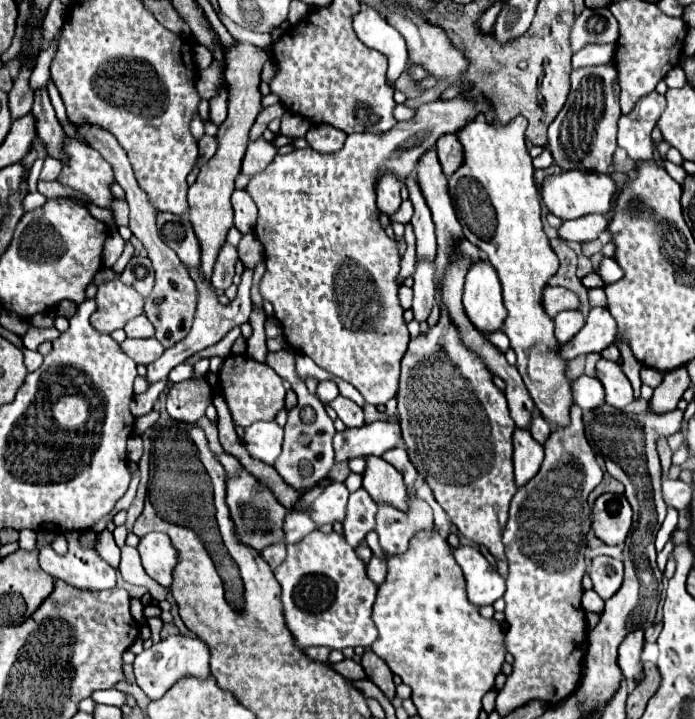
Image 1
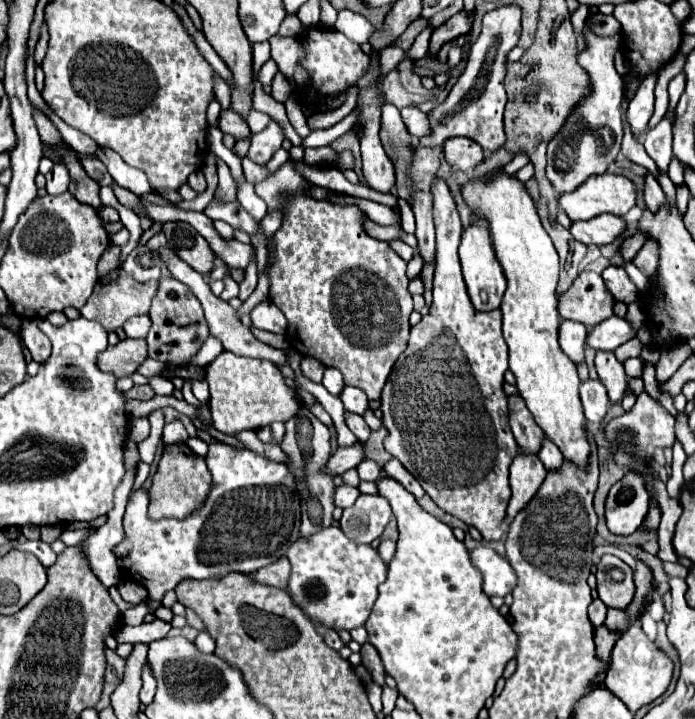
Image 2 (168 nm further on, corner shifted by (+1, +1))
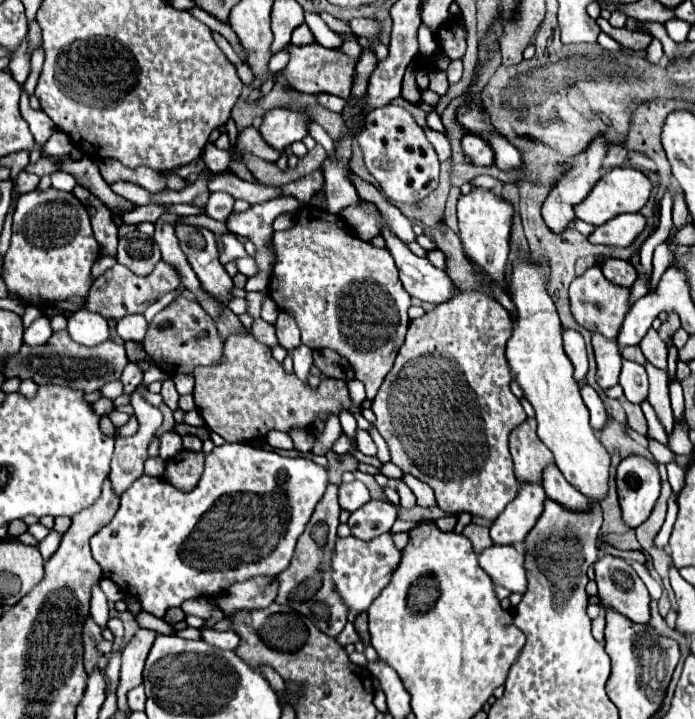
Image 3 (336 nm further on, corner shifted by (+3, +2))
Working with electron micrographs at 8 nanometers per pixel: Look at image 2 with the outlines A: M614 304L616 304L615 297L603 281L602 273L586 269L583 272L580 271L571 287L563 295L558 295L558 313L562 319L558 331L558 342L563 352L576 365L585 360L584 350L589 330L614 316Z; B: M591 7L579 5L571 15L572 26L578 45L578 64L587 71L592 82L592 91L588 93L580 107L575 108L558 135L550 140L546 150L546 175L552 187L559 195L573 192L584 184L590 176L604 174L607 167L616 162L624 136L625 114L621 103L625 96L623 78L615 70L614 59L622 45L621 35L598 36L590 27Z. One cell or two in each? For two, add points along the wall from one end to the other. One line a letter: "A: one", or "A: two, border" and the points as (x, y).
A: two, border (562, 319), (579, 321), (588, 330)
B: two, border (588, 20), (581, 29), (584, 48), (578, 53)

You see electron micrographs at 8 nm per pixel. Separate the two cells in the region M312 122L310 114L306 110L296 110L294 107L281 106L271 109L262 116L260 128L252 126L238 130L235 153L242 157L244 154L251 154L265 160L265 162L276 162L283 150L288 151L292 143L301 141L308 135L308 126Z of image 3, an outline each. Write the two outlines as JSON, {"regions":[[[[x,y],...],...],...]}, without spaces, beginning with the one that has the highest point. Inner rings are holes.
{"regions":[[[[281,106],[271,109],[262,116],[262,125],[258,130],[269,147],[276,151],[288,151],[292,143],[301,141],[308,135],[308,126],[312,122],[306,110]]],[[[252,126],[238,130],[238,137],[235,145],[235,153],[242,157],[244,154],[251,154],[265,160],[265,162],[276,162],[281,156],[281,152],[276,151],[273,147],[269,147],[261,137],[258,128]]]]}

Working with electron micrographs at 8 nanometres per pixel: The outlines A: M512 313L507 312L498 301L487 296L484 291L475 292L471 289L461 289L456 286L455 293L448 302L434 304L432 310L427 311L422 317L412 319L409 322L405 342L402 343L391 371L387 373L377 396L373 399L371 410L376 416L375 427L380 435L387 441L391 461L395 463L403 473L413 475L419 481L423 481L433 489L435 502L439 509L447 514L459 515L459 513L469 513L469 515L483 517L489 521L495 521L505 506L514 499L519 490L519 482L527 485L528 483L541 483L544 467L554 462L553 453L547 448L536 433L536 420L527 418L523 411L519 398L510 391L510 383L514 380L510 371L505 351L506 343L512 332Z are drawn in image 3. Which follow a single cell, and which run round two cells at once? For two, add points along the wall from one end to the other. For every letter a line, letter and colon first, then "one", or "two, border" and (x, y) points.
A: two, border (527, 418), (517, 424), (507, 438), (513, 473), (518, 482)

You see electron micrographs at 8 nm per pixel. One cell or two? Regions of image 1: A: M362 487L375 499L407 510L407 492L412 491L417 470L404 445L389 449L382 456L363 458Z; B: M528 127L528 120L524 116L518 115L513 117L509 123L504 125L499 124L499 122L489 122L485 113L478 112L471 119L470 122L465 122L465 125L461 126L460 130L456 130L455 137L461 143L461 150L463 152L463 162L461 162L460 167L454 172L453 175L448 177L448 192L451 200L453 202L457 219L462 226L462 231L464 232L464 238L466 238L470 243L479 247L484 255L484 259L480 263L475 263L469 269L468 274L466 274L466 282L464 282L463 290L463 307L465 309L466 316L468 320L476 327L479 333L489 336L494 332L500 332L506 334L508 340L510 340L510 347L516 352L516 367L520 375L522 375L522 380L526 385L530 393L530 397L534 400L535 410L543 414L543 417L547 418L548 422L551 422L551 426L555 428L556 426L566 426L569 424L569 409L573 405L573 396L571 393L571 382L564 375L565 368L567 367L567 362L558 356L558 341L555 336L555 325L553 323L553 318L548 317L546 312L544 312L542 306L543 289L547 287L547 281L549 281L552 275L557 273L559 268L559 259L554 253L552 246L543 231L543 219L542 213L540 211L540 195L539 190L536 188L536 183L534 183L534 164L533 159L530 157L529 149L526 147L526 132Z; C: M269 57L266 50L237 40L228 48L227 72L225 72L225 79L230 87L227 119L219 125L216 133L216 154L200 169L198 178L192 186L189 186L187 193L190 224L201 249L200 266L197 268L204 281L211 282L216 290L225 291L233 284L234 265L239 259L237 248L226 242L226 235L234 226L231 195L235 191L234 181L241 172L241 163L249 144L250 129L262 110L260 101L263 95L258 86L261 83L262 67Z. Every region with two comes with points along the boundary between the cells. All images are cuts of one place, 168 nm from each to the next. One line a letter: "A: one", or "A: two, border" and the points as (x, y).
A: two, border (380, 456), (400, 474), (408, 490)
B: two, border (484, 259), (492, 266), (502, 289), (506, 315), (501, 329)
C: two, border (225, 241), (219, 249), (215, 260), (210, 277), (211, 281)

